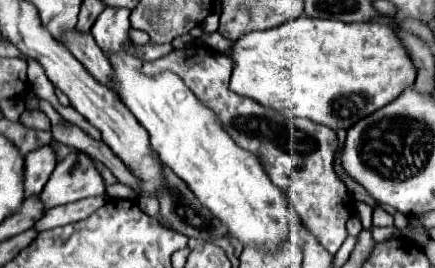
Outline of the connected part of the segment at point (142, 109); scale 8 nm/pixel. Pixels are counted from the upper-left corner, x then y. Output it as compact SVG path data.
M134 44L126 46L122 52L114 52L108 56L114 72L114 90L120 96L120 100L126 104L126 108L134 114L134 118L148 130L150 134L150 144L154 152L160 156L160 160L174 170L176 176L180 176L190 190L198 196L198 200L218 218L222 224L228 228L228 234L238 238L242 244L258 244L264 246L266 250L274 252L278 250L278 244L282 244L290 234L292 228L296 230L298 220L292 214L286 196L280 192L278 186L270 184L268 174L264 172L260 160L252 154L246 152L244 148L238 148L230 136L226 136L226 130L222 128L222 122L210 108L202 106L200 100L196 100L194 92L186 88L180 76L174 72L158 72L158 76L146 76L142 72L142 66L146 60L138 58L134 52Z

